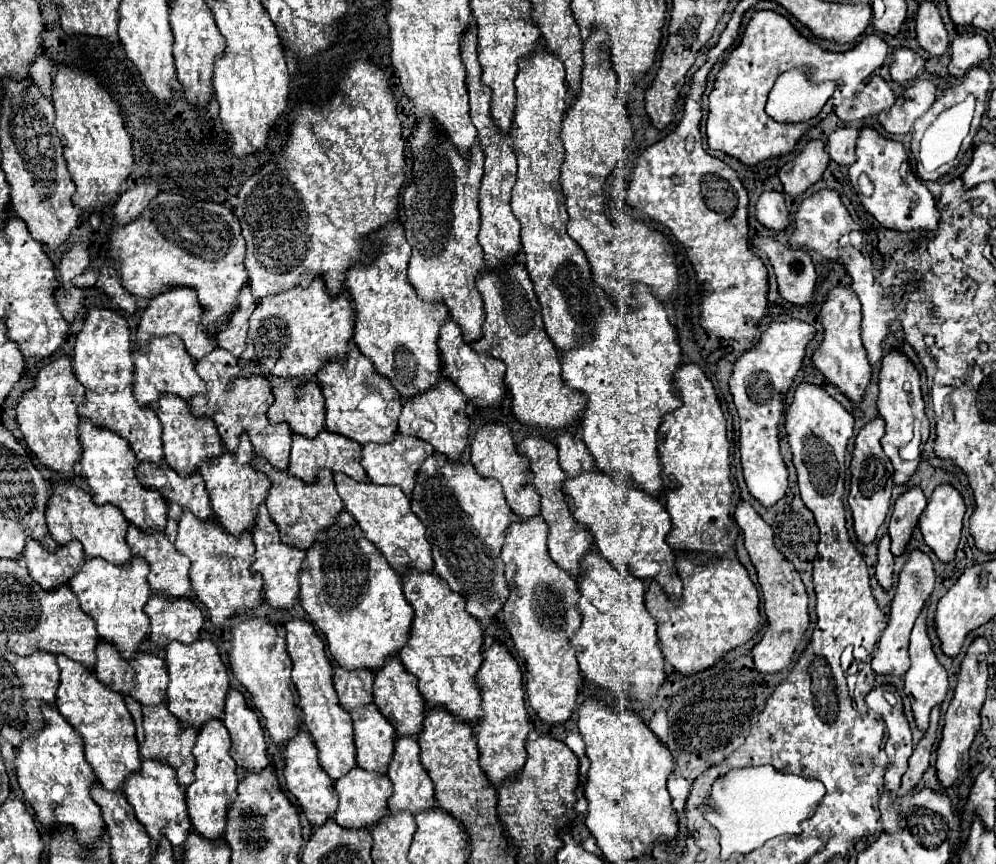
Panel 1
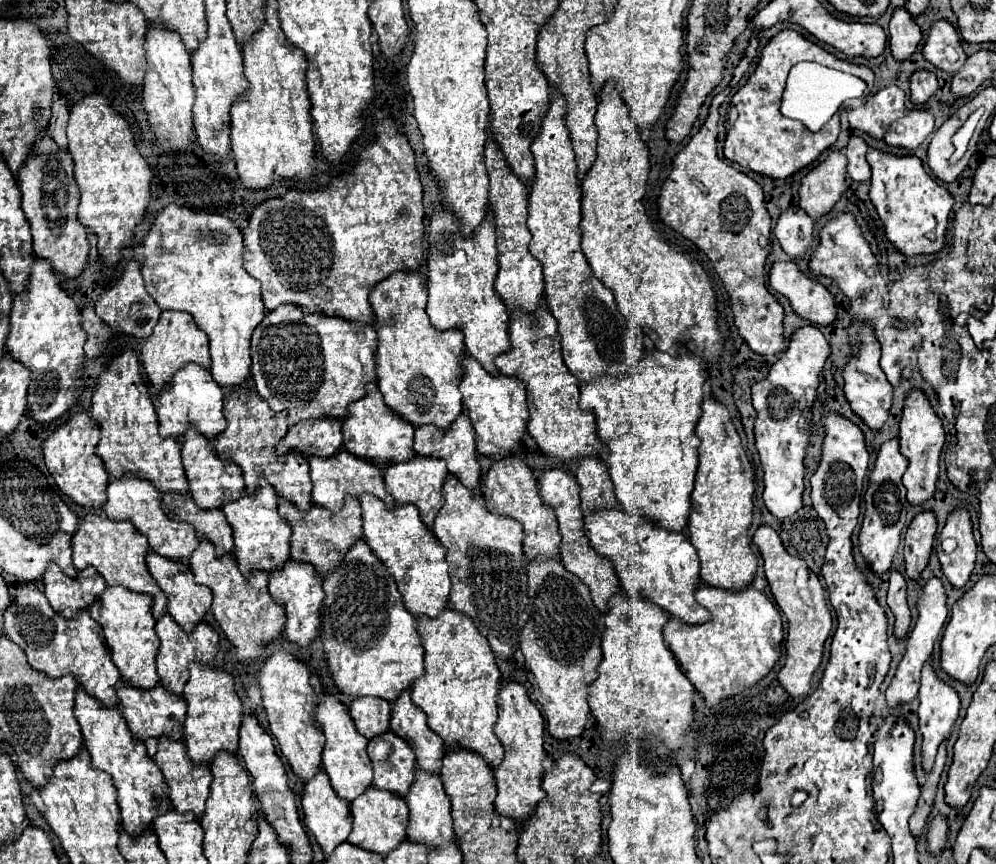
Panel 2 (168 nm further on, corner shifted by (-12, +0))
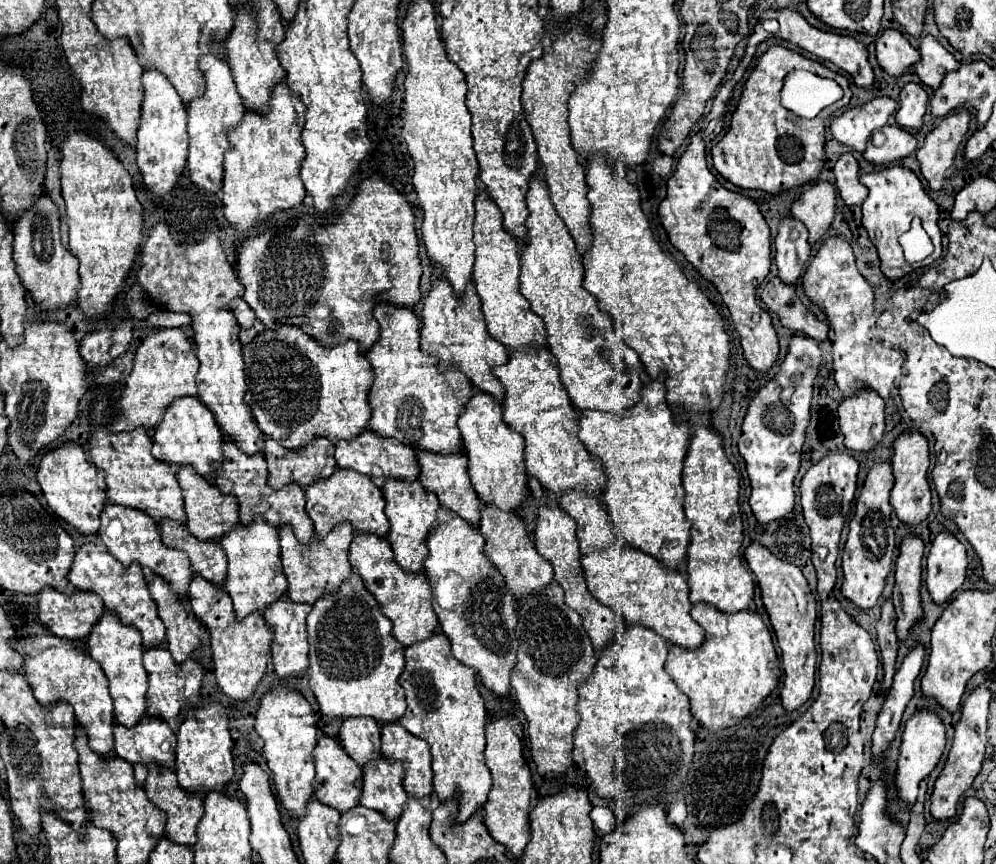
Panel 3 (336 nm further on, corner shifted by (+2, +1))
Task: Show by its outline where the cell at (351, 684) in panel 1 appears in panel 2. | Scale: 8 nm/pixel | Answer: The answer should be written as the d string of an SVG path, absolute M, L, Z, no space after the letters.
M374 696L354 698L348 710L356 722L358 732L366 738L374 738L390 728L390 704L382 698Z

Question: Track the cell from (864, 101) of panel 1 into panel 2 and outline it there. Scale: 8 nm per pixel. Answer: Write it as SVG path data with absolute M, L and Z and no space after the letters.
M888 86L878 94L870 96L862 108L848 112L848 122L852 128L872 134L874 138L884 138L892 122L900 120L906 114L906 94L898 86Z

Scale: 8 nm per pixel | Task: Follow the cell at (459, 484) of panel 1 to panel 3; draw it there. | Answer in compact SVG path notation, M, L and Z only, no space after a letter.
M438 509L438 523L428 539L424 571L434 593L434 611L444 635L452 643L452 655L472 667L478 681L496 697L510 695L510 673L516 665L516 609L504 577L484 553L484 537L452 511Z

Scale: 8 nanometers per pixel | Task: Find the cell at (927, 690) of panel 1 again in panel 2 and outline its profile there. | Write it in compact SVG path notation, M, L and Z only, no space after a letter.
M932 658L926 660L926 664L922 666L922 686L920 686L918 698L920 698L920 708L918 708L920 732L924 736L924 742L922 742L922 762L924 762L924 770L930 772L930 768L934 764L936 750L938 750L940 742L950 736L952 726L954 726L954 722L958 718L958 710L960 710L958 692L954 690L954 686L946 684L942 678L938 678L938 674L936 674L936 670L932 666Z

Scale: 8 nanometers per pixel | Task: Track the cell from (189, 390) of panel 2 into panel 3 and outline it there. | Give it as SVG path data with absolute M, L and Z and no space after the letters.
M182 397L182 399L176 399L166 409L162 423L156 427L152 455L154 459L160 459L162 463L168 463L176 469L192 467L206 481L214 483L216 471L224 461L222 443L224 443L224 435L220 427L214 423L214 415L208 411L208 407L204 407L198 401L198 397Z

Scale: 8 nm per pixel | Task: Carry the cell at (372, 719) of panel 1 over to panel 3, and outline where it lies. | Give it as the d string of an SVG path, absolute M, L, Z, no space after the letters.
M388 759L370 761L364 769L364 791L360 797L360 805L382 813L386 819L400 819L400 807L404 807L404 799L408 799L402 779L404 767L400 763L390 763Z

